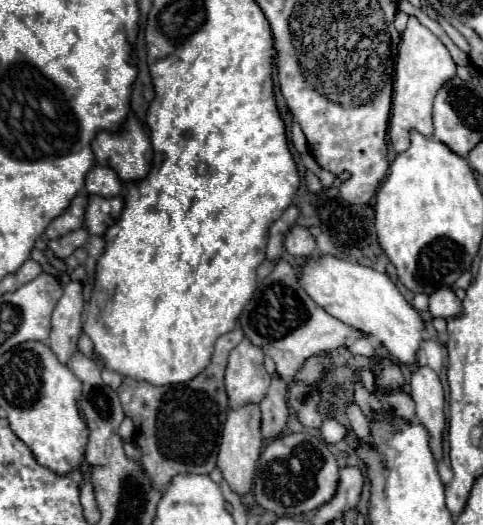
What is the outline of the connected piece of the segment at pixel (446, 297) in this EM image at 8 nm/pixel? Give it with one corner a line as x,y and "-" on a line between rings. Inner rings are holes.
440,288
430,296
430,312
434,318
452,320
462,316
462,302
452,290

